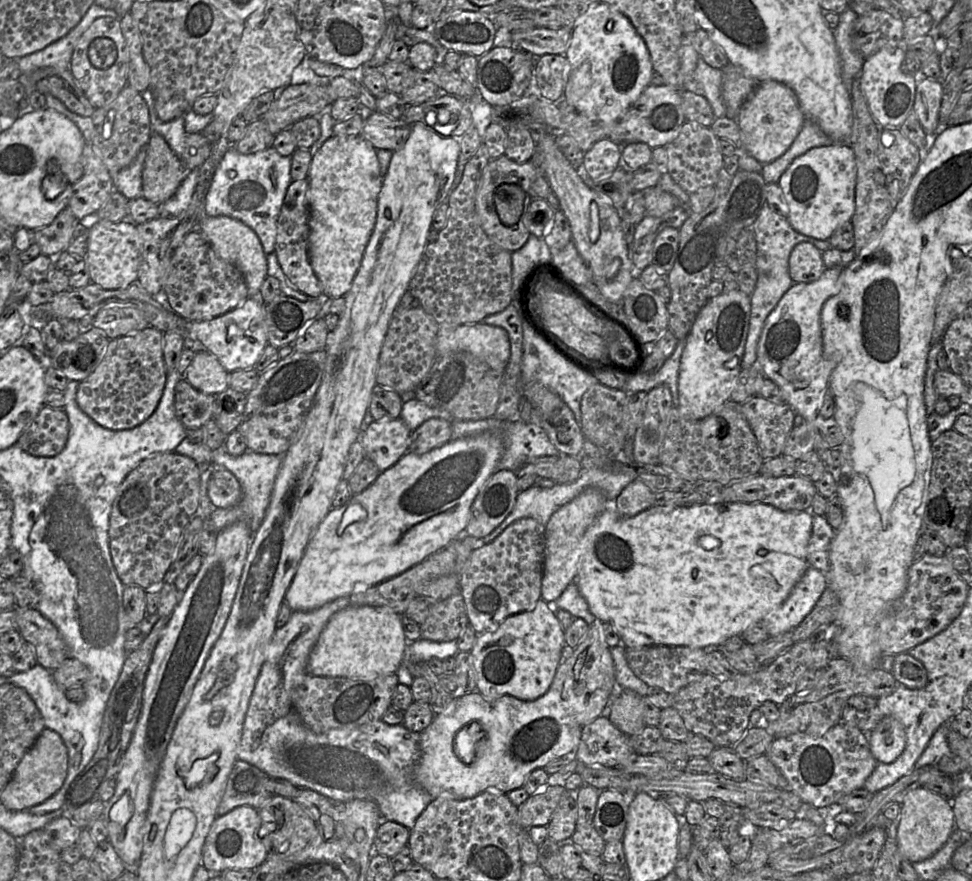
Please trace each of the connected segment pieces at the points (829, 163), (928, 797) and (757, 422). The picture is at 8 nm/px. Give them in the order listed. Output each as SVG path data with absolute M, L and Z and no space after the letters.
M849 142L814 147L795 158L778 181L789 207L788 222L800 234L828 240L855 212L857 164Z
M918 787L905 796L899 817L894 820L898 820L897 846L899 851L911 863L925 860L943 847L954 831L952 799Z
M759 395L741 404L741 412L750 425L764 460L783 454L796 413L788 404L773 403Z

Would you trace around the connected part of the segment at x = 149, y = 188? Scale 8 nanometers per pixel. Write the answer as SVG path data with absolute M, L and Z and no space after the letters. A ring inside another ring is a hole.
M152 133L143 166L142 197L155 204L163 204L175 194L187 172L166 140Z

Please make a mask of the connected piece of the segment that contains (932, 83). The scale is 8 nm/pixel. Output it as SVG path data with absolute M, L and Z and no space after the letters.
M919 75L914 101L914 112L927 134L935 132L939 125L939 111L943 96L941 80Z

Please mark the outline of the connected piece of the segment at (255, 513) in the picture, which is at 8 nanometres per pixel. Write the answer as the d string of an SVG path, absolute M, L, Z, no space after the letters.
M187 437L179 443L175 452L192 458L197 464L211 463L217 468L224 468L237 478L242 489L241 500L233 507L214 509L210 515L210 520L218 532L237 521L244 522L254 535L266 515L283 457L280 455L259 454L249 450L241 455L233 456L224 447L211 449L205 444L193 443Z

